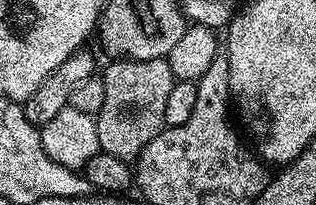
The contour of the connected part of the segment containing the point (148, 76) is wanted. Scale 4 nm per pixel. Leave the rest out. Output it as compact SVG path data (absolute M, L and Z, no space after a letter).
M166 58L157 60L111 60L101 70L105 84L105 104L95 118L97 140L102 153L117 156L123 162L134 163L139 154L161 131L165 120L165 104L169 88L173 88L175 77Z

